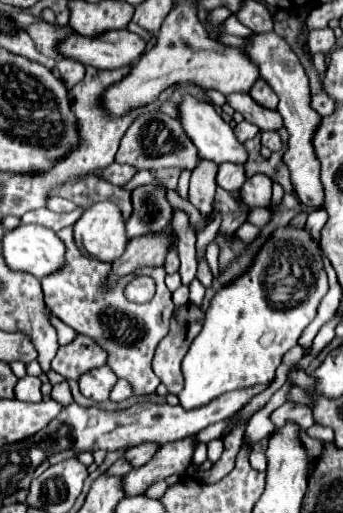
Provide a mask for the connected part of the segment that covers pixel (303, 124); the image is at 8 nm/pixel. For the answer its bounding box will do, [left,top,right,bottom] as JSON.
[246,32,324,208]

